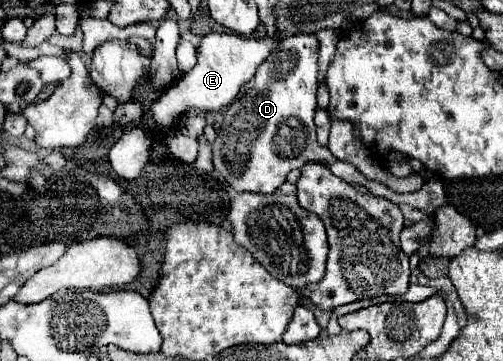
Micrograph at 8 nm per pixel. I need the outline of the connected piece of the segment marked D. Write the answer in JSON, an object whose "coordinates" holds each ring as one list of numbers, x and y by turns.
{"coordinates":[[291,35,281,39,259,65,247,91,227,107,223,125,211,143,213,167,219,179,237,193,249,191,271,195,287,181,289,171,301,169,307,163,319,163,351,185,363,185,373,195,385,197,397,205,407,203,427,215,433,215,447,203,443,183,439,179,431,177,417,193,395,193,387,185,367,179,353,165,335,159,325,147,319,147,313,123,317,109,317,53,319,41,315,35]]}

